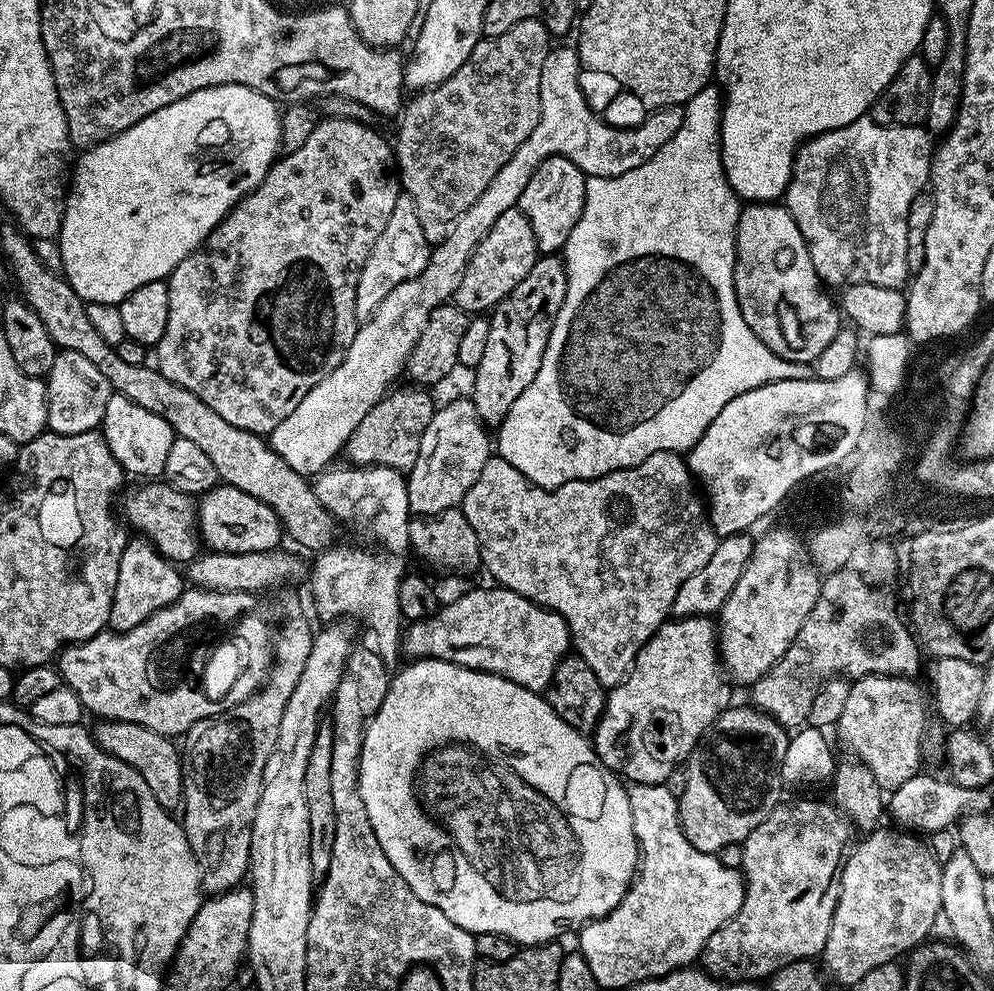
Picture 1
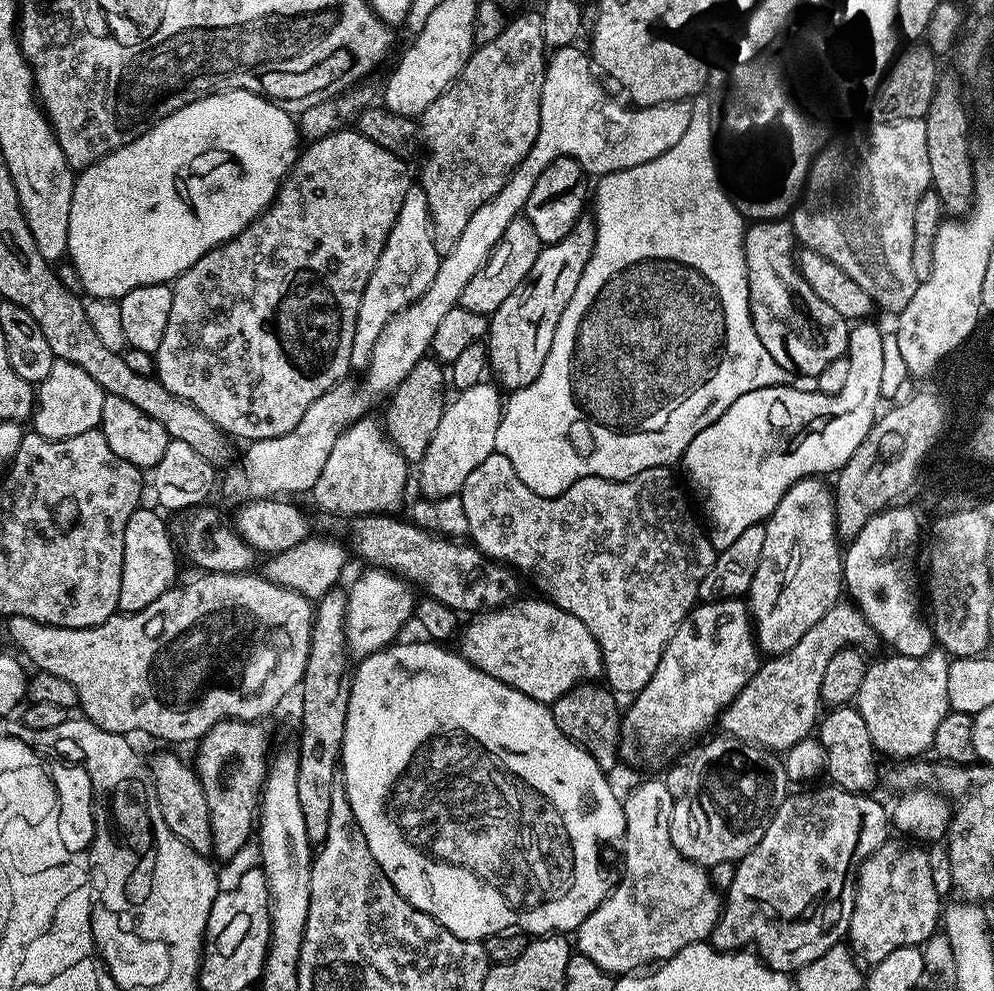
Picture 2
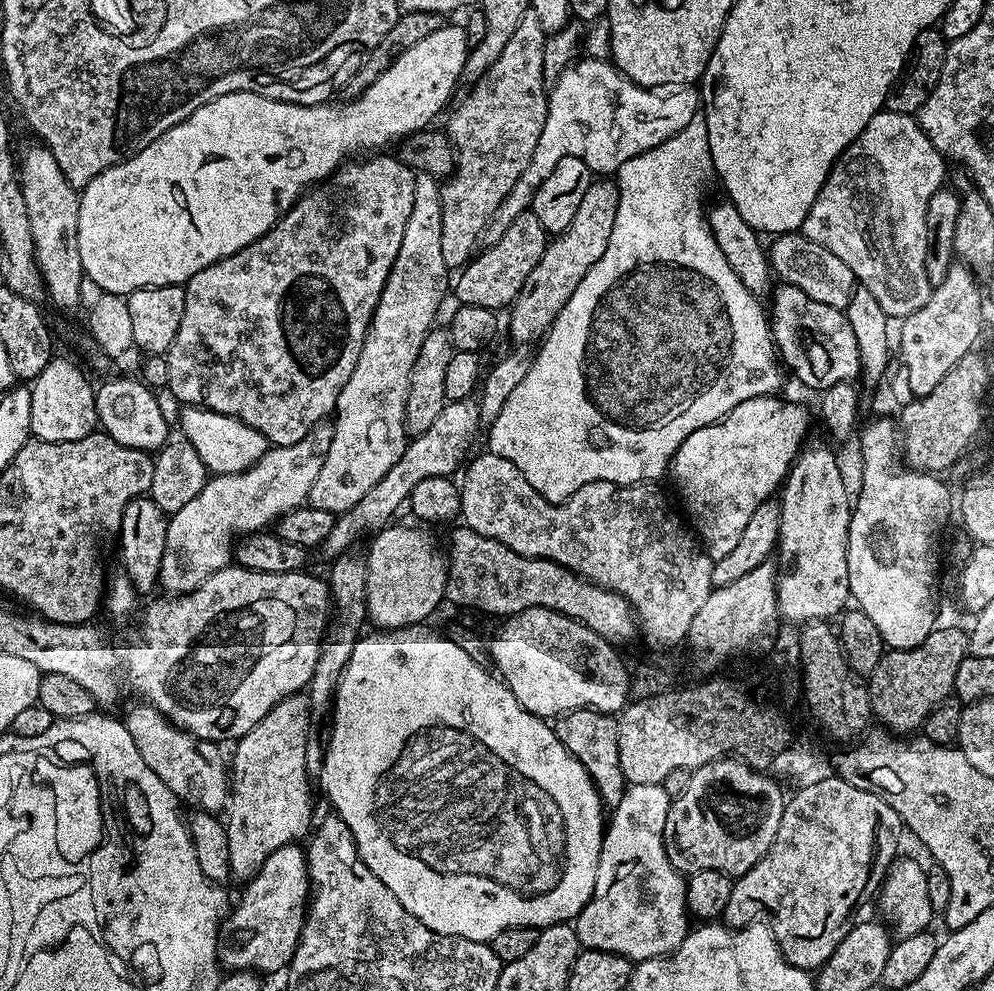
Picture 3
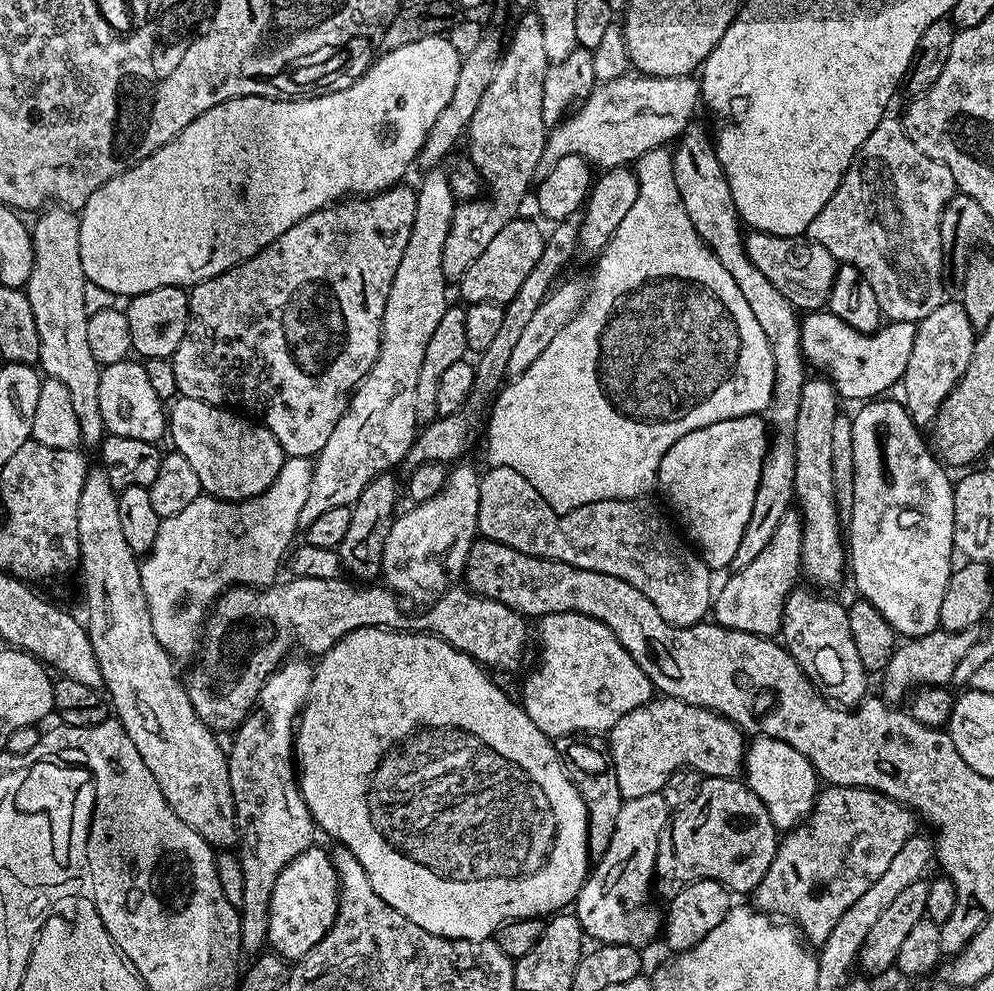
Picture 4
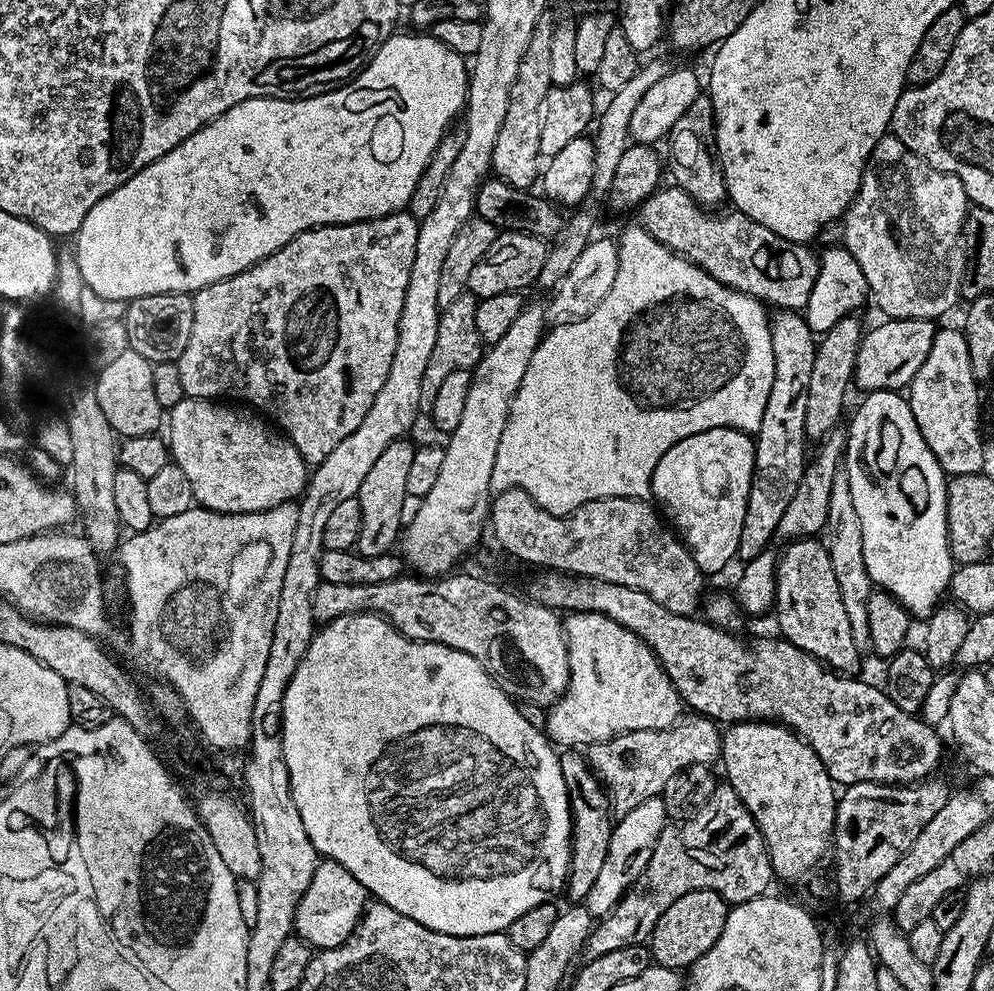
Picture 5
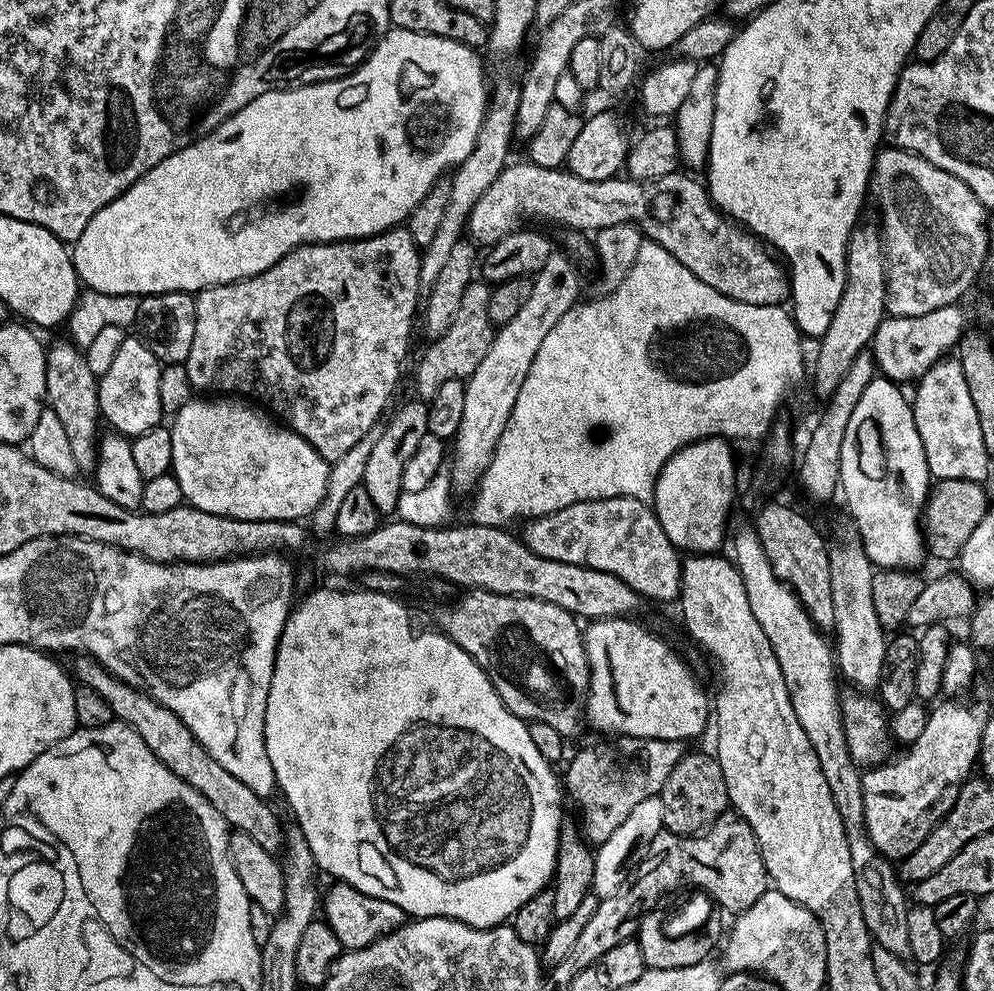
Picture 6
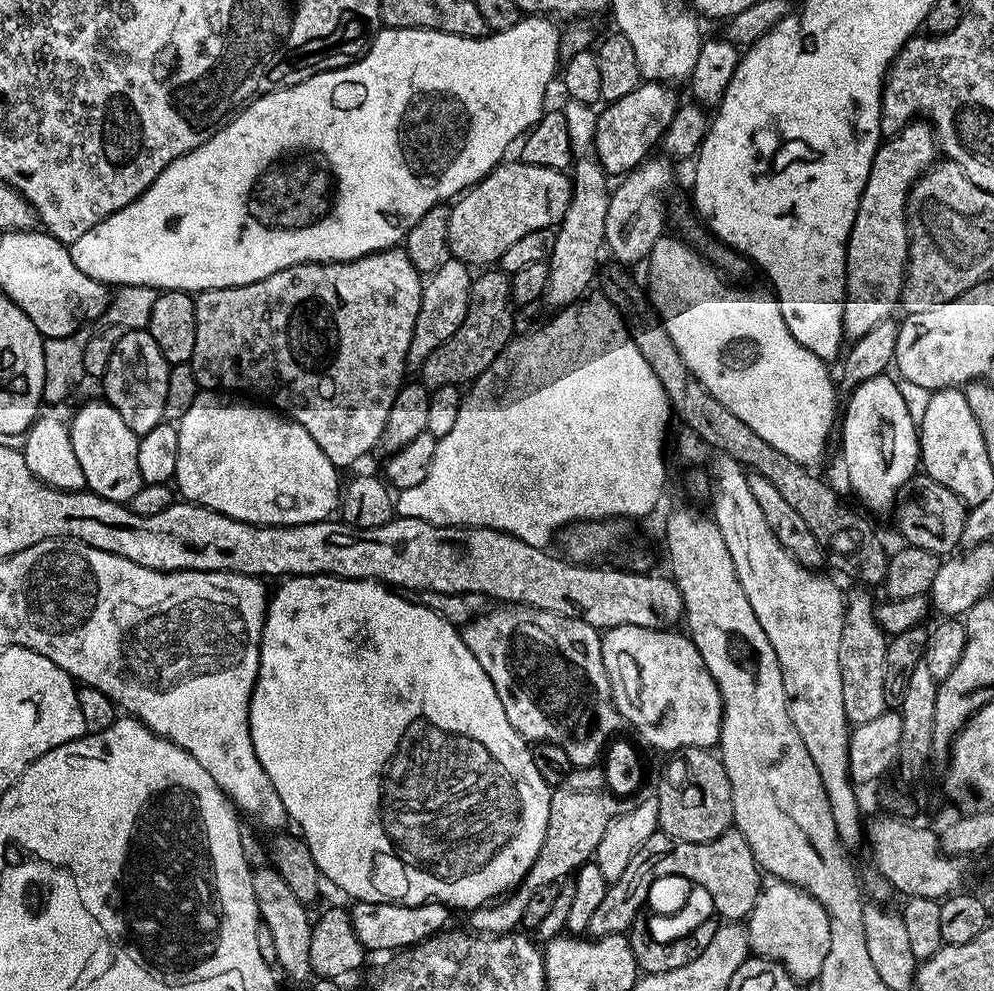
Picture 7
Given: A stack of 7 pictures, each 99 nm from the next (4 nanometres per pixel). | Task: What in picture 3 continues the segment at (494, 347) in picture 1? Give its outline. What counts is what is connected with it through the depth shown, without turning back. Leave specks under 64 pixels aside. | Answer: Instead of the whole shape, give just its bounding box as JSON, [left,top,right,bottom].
[506,179,618,346]

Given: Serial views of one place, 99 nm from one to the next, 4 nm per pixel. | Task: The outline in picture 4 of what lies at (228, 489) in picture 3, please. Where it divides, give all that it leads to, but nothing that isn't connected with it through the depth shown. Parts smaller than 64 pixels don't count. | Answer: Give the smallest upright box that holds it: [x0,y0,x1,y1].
[140,456,313,658]

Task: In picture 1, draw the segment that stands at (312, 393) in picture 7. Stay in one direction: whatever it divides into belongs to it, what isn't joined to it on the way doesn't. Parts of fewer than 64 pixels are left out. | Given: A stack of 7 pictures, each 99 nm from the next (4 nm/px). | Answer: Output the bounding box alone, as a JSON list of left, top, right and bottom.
[155,118,402,437]

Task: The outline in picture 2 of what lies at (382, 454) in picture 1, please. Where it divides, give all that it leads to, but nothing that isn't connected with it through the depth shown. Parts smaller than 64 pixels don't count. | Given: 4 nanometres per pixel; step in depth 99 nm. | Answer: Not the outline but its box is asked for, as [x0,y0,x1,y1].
[382,358,446,462]

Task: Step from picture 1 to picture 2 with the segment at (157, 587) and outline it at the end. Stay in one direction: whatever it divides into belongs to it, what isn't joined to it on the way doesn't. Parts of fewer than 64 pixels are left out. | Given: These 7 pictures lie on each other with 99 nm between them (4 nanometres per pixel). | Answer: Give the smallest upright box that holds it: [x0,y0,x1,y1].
[118,506,178,613]

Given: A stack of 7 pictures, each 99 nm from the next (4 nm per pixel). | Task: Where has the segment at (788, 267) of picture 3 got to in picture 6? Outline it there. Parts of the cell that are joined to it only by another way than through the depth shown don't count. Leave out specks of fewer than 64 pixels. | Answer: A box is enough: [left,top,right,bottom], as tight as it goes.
[466,162,790,306]

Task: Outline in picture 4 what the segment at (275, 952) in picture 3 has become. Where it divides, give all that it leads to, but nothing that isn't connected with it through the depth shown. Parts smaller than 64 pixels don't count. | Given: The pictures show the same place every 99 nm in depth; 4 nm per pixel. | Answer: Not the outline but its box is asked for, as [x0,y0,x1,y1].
[268,846,340,962]

